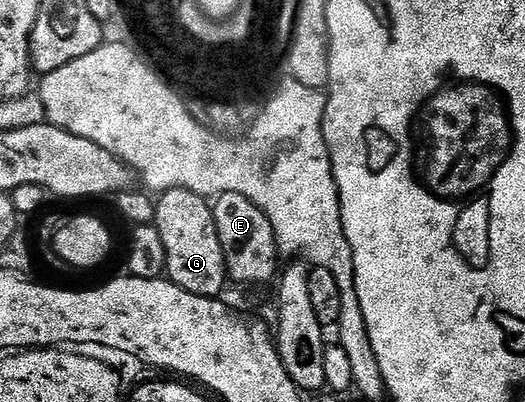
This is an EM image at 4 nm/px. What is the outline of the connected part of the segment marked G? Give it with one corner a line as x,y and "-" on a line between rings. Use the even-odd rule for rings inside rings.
170,189
163,192
155,200
156,218
154,225
162,237
162,245
166,245
166,272
167,278
177,283
182,289
186,289
195,295
201,295
207,299
220,297
229,282
226,261
222,241
218,241
218,229
214,225
212,216
212,203
205,196
198,193
190,193
186,189

